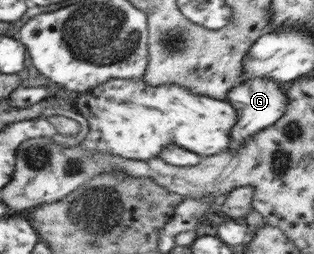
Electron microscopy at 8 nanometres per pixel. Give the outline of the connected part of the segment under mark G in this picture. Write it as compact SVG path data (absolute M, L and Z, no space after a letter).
M265 77L250 78L246 81L240 81L235 85L229 94L227 102L237 110L237 124L233 125L230 132L231 143L227 150L234 151L239 145L242 145L251 135L258 133L262 128L273 124L282 116L286 109L288 98L281 90L277 81Z

